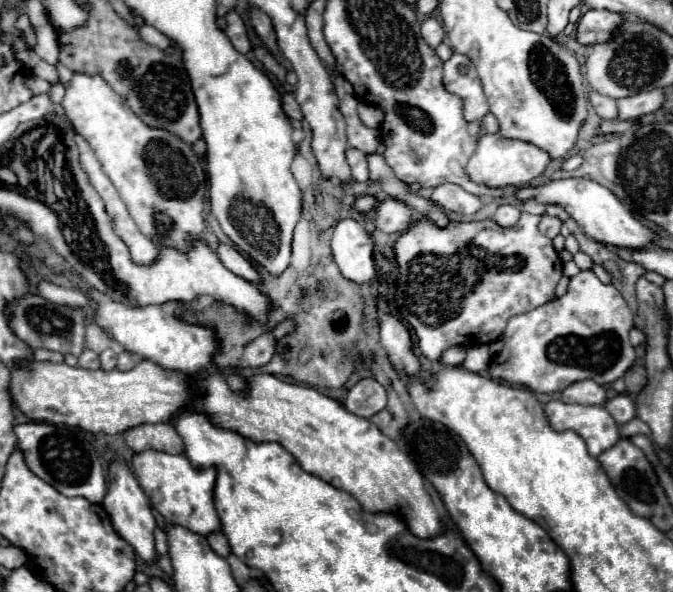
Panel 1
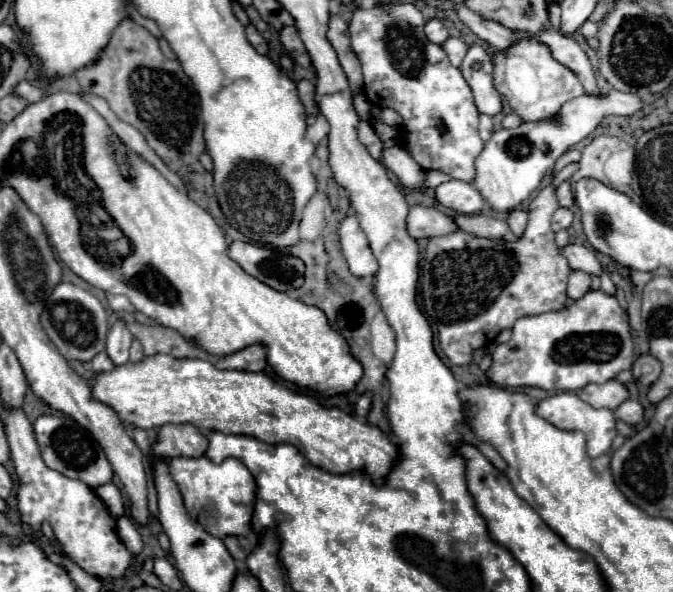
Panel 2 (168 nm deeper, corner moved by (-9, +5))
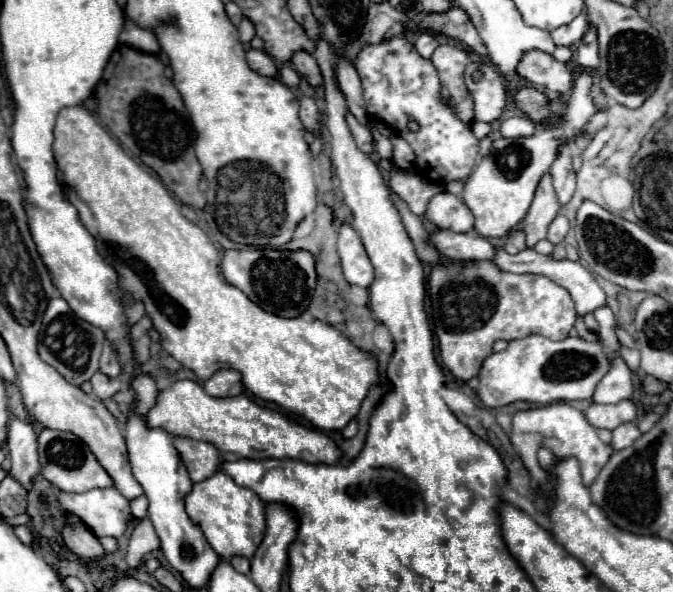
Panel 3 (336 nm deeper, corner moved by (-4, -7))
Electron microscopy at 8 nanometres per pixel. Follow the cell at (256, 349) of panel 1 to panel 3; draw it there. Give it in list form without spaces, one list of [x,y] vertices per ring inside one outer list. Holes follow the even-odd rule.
[[[220,370],[216,372],[210,380],[204,382],[204,390],[214,396],[214,398],[224,398],[224,396],[238,396],[242,394],[242,376],[234,370]]]

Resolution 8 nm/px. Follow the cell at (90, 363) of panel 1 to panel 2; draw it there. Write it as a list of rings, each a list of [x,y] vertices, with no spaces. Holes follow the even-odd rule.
[[[99,352],[91,362],[93,362],[93,372],[107,372],[107,370],[115,368],[115,364],[109,360],[107,352]]]

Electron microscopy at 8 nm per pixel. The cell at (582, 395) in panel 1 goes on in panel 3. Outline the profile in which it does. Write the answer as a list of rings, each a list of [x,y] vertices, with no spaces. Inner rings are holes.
[[[620,400],[616,404],[592,404],[584,414],[592,426],[608,430],[614,430],[624,422],[634,422],[638,416],[632,400]]]

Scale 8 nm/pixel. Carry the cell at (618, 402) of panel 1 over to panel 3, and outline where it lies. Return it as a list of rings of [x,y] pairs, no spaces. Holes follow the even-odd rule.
[[[634,422],[620,424],[618,428],[612,430],[612,448],[614,450],[624,450],[630,444],[634,444],[640,436],[642,436],[642,432],[638,430],[638,426]]]

